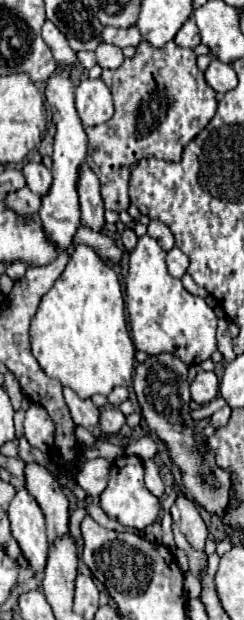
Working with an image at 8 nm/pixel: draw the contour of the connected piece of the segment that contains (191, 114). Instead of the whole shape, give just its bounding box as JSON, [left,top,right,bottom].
[86,42,216,212]

